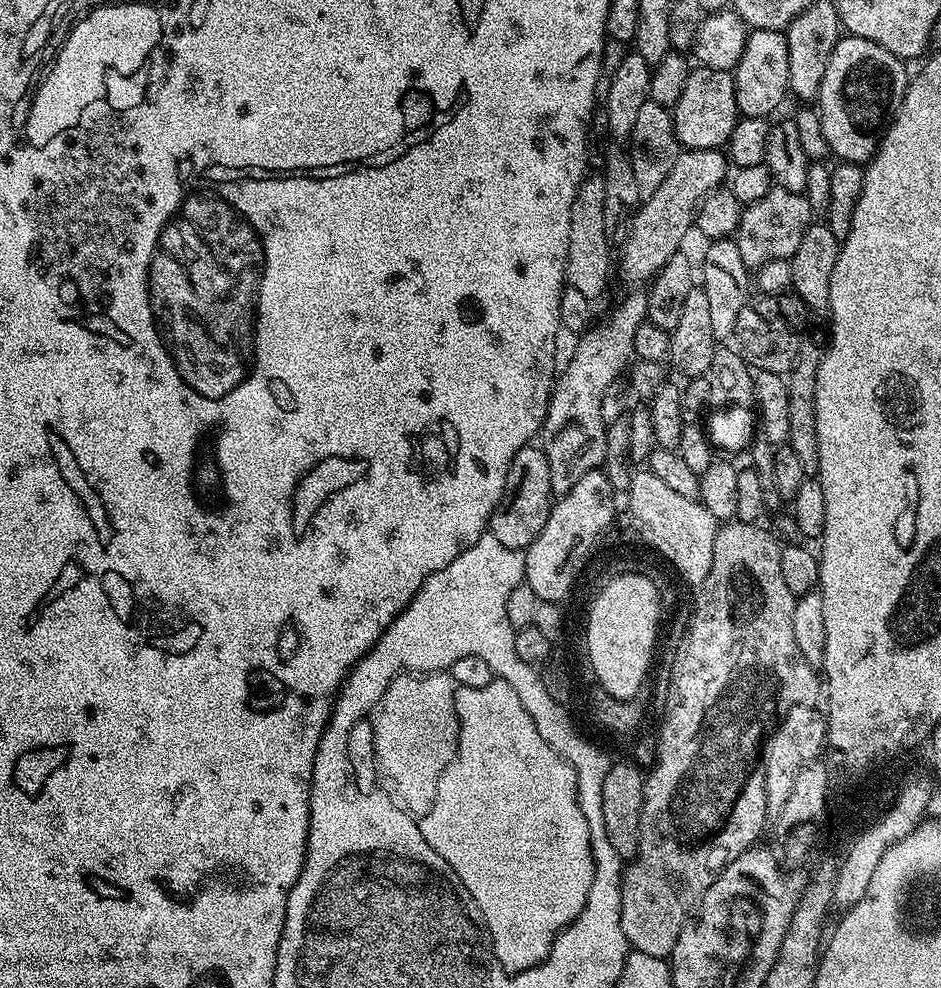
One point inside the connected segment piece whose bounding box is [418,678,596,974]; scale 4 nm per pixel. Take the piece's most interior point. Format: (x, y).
(506, 817)

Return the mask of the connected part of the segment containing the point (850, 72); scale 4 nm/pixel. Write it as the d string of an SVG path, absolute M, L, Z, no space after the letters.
M841 35L834 46L834 54L830 54L830 63L826 65L826 74L822 78L822 86L818 97L818 111L822 122L822 134L826 134L828 151L835 159L849 164L867 165L876 154L885 132L888 131L892 117L900 108L902 98L908 89L910 72L907 72L905 61L899 60L890 50L870 42L866 38Z

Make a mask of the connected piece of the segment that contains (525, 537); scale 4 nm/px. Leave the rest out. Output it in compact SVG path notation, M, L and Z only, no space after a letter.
M529 446L518 450L510 462L510 470L506 474L504 493L498 506L492 511L490 534L502 542L502 546L517 550L527 550L542 534L546 526L546 518L550 518L554 497L550 486L550 462L546 458L543 447Z

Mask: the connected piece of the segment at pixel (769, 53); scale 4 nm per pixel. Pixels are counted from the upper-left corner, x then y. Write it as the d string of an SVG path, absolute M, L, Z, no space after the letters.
M778 30L749 31L746 38L746 50L734 69L734 90L741 117L768 118L771 112L789 95L790 50L788 37Z

